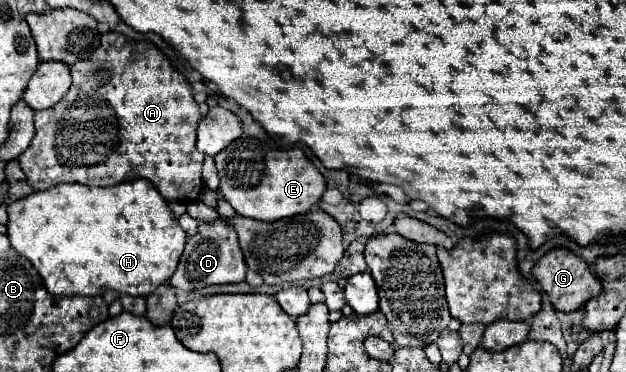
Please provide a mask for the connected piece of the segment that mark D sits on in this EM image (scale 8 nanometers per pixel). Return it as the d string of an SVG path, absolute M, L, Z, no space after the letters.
M218 218L214 224L202 224L202 222L198 224L198 234L188 238L180 264L172 274L172 278L168 280L168 284L182 292L192 292L204 286L242 282L244 274L246 266L240 254L240 244L236 242L236 232L232 232L232 226L228 226L224 218Z

